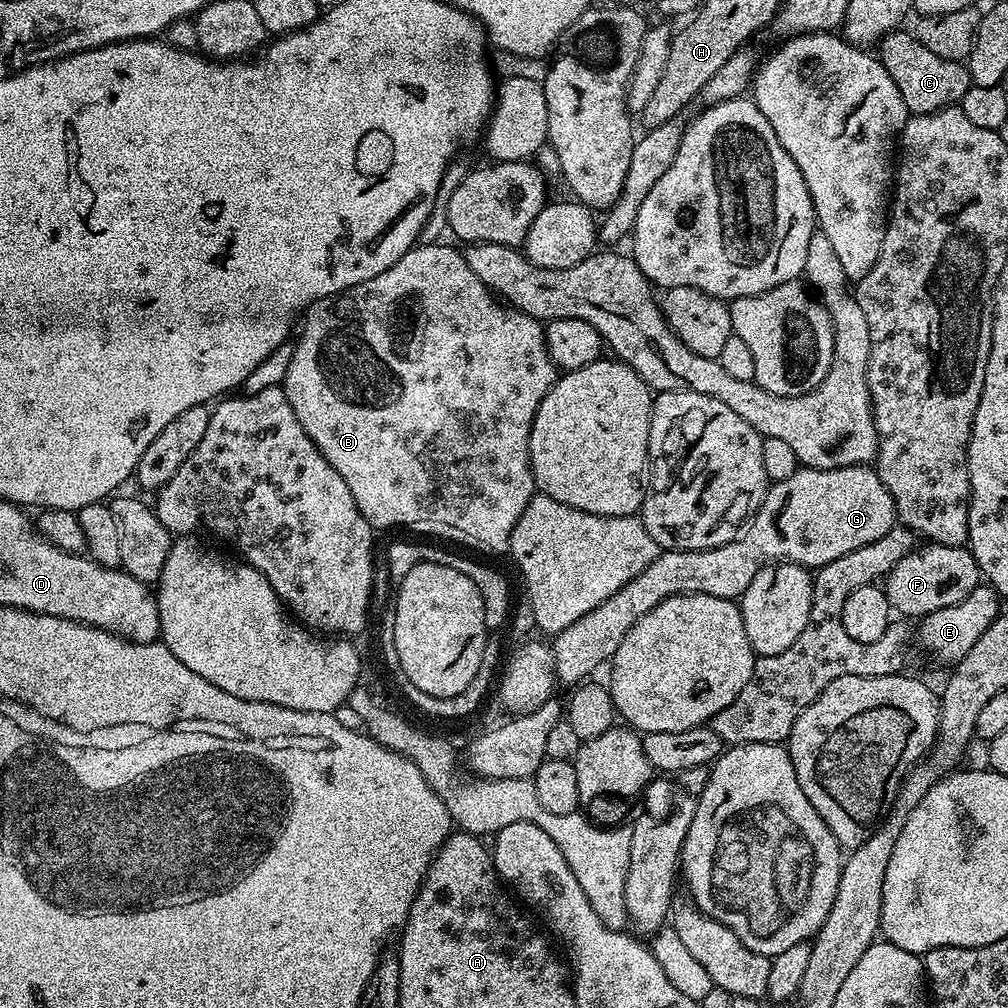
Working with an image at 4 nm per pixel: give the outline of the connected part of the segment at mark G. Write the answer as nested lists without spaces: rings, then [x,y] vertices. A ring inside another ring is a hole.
[[[855,464],[845,468],[805,468],[796,469],[790,478],[777,480],[769,487],[764,495],[757,512],[753,512],[747,521],[744,533],[737,540],[725,539],[710,548],[698,550],[664,550],[618,594],[606,598],[602,606],[594,606],[590,614],[582,614],[578,622],[570,622],[566,630],[555,633],[554,642],[551,641],[550,649],[555,665],[555,679],[562,685],[575,686],[587,681],[588,676],[595,668],[600,668],[611,661],[612,655],[622,646],[622,638],[630,634],[630,626],[642,618],[658,602],[662,602],[667,596],[678,594],[710,594],[714,598],[726,598],[736,600],[744,595],[746,586],[754,582],[754,574],[773,562],[787,562],[800,564],[809,570],[815,570],[834,562],[834,558],[842,558],[842,554],[850,554],[850,550],[858,550],[858,546],[866,546],[870,542],[878,542],[891,528],[897,527],[896,507],[894,498],[890,498],[890,490],[882,486],[875,467]]]

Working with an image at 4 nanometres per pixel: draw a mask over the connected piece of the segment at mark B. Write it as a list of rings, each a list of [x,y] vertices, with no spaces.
[[[417,243],[415,248],[402,254],[390,270],[382,270],[382,274],[358,286],[311,304],[303,317],[304,329],[300,332],[300,340],[295,341],[294,358],[290,358],[290,370],[286,370],[282,387],[290,402],[290,410],[294,410],[298,422],[302,422],[302,430],[310,434],[326,462],[342,474],[342,482],[346,482],[350,494],[354,494],[358,510],[362,510],[373,529],[405,524],[416,532],[429,532],[432,536],[477,548],[480,552],[507,553],[514,526],[518,518],[522,518],[522,510],[530,506],[532,497],[538,492],[530,462],[530,430],[538,406],[542,406],[542,398],[546,398],[558,379],[558,369],[548,353],[545,325],[541,321],[497,298],[492,289],[480,281],[478,274],[466,266],[466,258],[459,247],[424,243]]]

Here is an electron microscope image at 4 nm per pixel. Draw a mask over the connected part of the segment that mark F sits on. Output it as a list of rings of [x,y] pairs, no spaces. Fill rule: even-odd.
[[[931,542],[923,546],[913,548],[883,577],[882,587],[893,613],[923,618],[934,614],[934,610],[962,602],[966,594],[981,587],[980,567],[967,547],[955,548]]]

